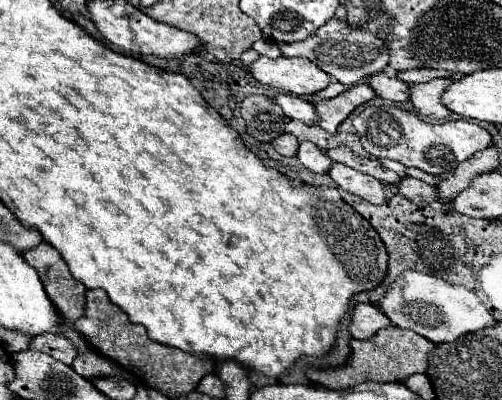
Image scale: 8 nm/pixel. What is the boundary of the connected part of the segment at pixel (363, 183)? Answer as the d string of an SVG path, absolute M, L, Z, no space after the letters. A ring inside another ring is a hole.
M334 163L330 167L328 175L338 183L340 189L344 189L348 193L364 197L366 201L370 201L374 205L384 203L384 185L370 175L362 175L360 171L354 171L352 167L346 167L342 163Z

